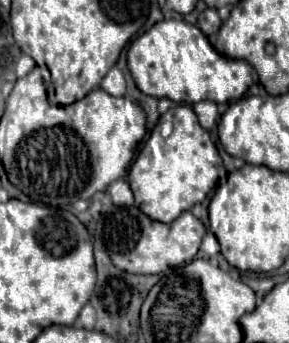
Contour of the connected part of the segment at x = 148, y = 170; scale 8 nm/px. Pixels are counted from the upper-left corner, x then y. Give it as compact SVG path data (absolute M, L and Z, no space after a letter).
M175 106L160 117L139 152L129 174L129 186L135 194L135 206L157 222L173 222L181 212L203 202L214 190L224 170L222 159L205 128L199 126L195 112L187 106Z

